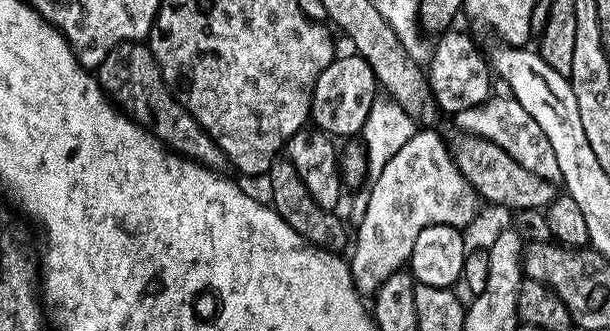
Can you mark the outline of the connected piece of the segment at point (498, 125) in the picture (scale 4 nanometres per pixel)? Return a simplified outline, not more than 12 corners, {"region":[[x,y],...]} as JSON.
{"region":[[512,97],[458,114],[462,132],[501,146],[556,185],[559,164],[539,121]]}

